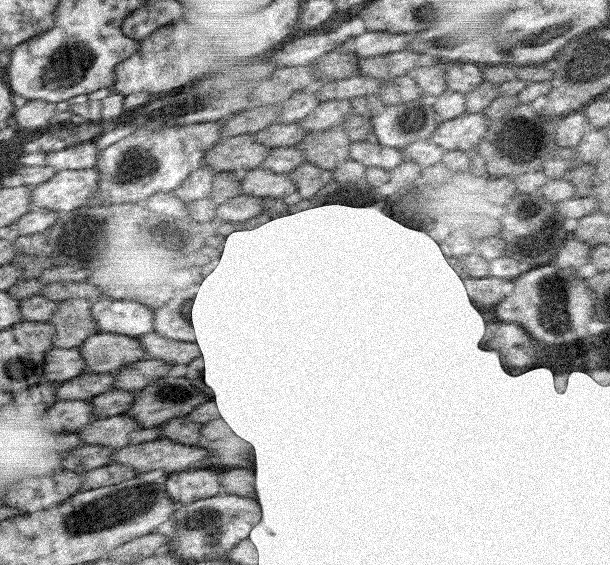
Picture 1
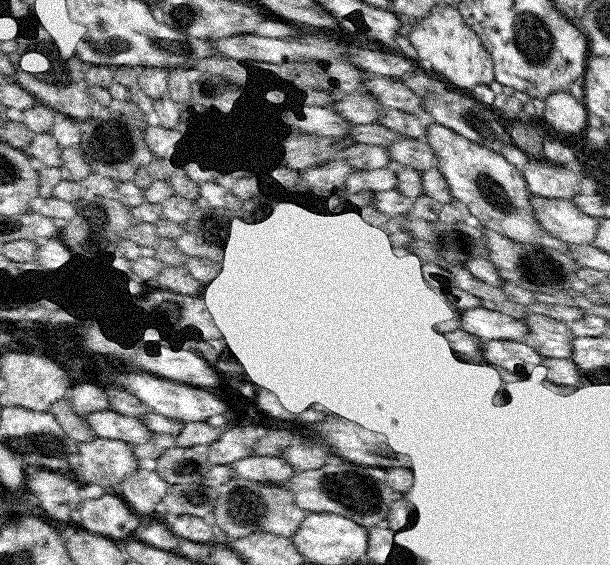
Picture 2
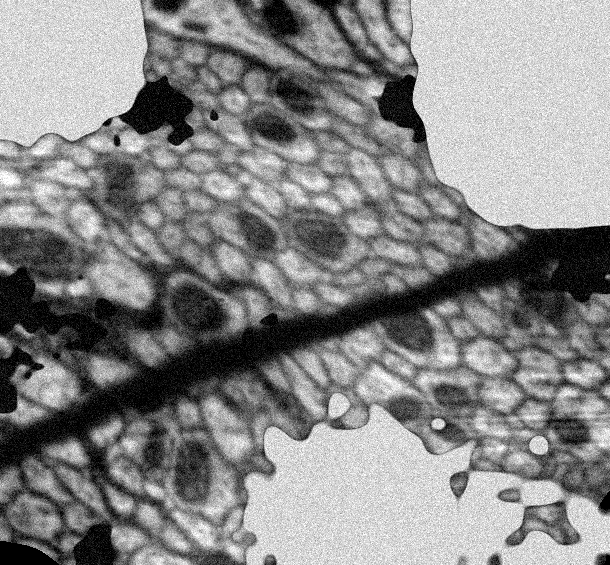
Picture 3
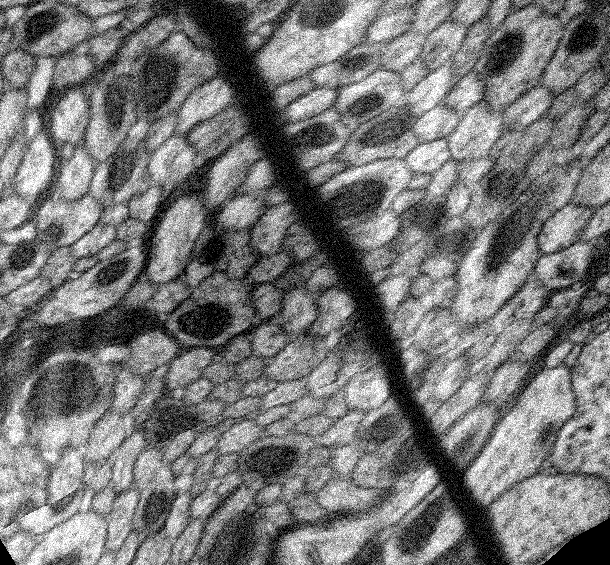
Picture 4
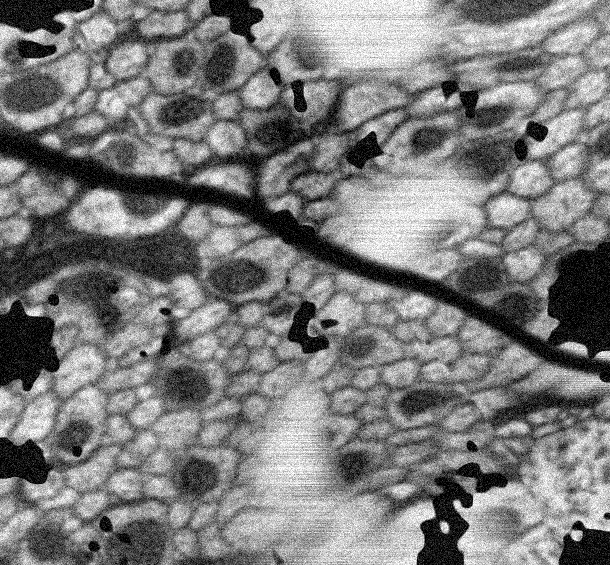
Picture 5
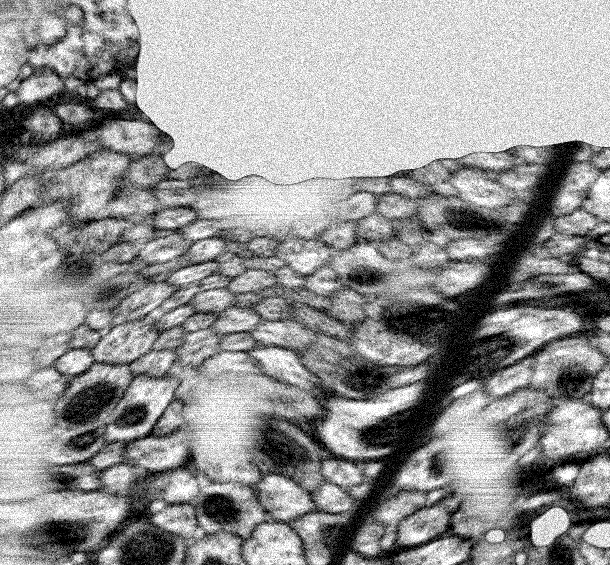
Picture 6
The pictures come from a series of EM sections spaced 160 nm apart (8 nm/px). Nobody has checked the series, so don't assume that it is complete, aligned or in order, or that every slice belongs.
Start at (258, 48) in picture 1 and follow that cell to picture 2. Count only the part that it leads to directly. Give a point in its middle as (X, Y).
(378, 25)

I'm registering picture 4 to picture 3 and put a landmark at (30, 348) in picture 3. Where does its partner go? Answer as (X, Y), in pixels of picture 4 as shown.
(12, 329)

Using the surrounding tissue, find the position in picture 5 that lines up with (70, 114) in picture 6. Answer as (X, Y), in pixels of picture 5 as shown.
(583, 393)

